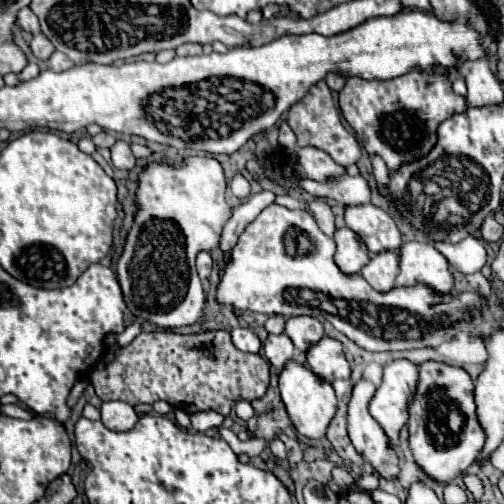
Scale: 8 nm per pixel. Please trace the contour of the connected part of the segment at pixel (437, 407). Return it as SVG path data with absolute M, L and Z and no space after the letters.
M441 362L421 364L419 366L419 386L409 408L409 448L411 454L425 474L425 478L433 482L451 482L461 476L479 456L479 448L483 448L483 432L479 432L479 424L475 424L475 402L473 402L473 380L463 368L447 366Z

